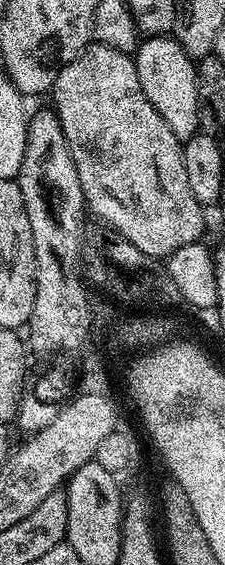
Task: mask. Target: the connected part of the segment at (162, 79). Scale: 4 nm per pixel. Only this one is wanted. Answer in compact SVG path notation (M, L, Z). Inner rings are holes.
M164 35L143 39L134 54L137 67L137 79L141 79L141 91L157 107L157 115L169 123L169 131L177 135L177 139L188 142L200 132L199 113L201 117L201 102L199 100L199 75L196 62L184 51L181 43L174 36Z

